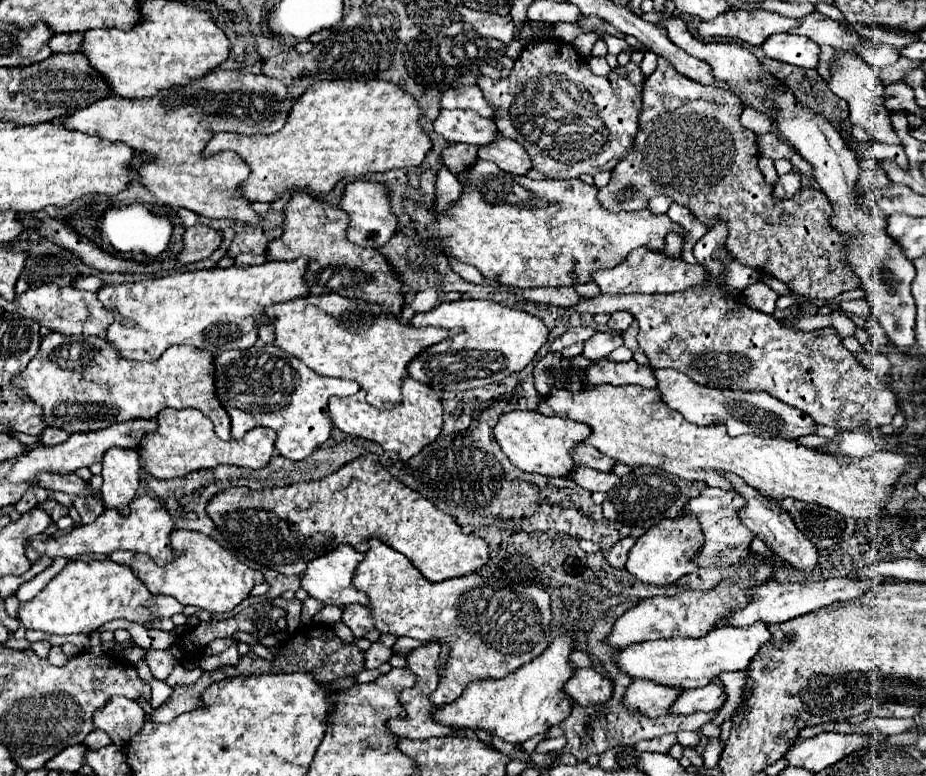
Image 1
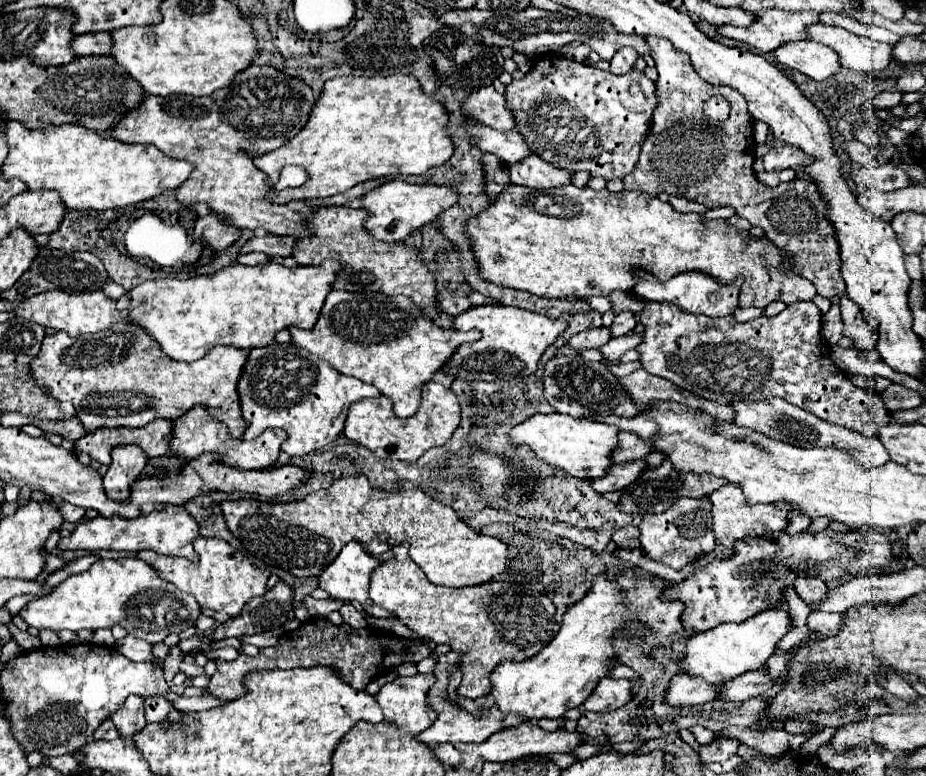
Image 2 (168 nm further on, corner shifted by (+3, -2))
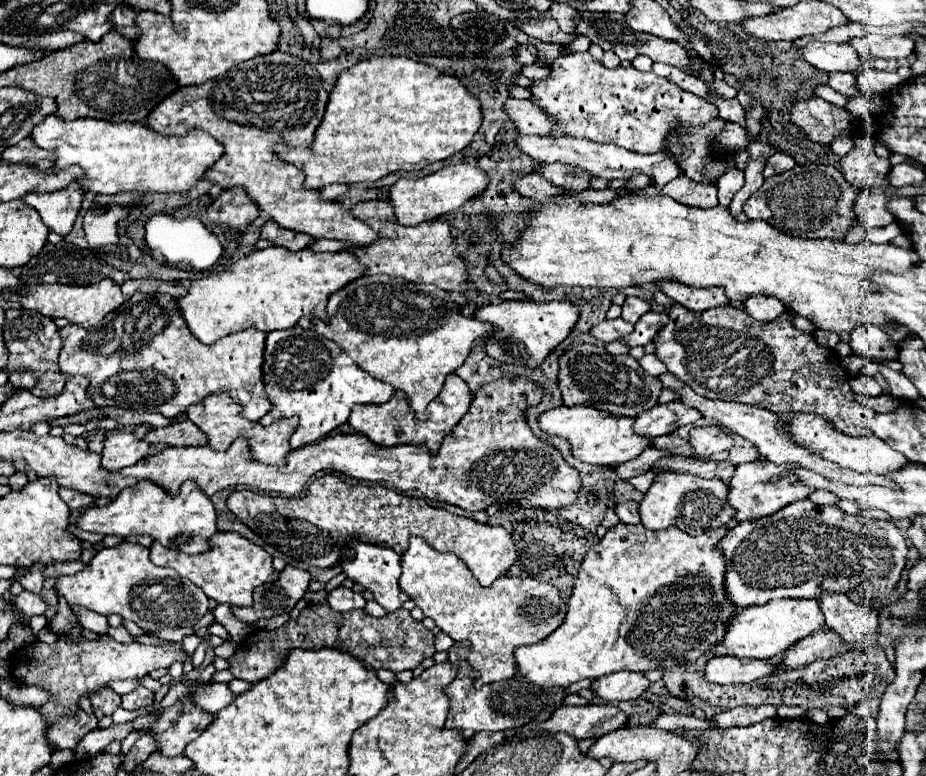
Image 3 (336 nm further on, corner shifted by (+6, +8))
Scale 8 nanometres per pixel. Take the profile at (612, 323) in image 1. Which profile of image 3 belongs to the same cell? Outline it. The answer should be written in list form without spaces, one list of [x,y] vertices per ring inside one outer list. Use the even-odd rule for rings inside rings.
[[[626,298],[626,302],[622,304],[622,318],[626,322],[630,322],[630,324],[636,324],[636,320],[648,310],[650,310],[650,306],[648,306],[646,300],[642,300],[642,298]]]

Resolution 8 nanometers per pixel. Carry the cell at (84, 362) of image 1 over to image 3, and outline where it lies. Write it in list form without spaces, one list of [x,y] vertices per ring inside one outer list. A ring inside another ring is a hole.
[[[136,294],[136,300],[122,304],[116,312],[110,312],[94,330],[86,330],[78,324],[68,324],[60,328],[62,350],[58,356],[60,372],[66,378],[76,374],[90,380],[88,400],[96,406],[116,406],[138,412],[158,412],[166,418],[176,418],[186,412],[190,404],[204,400],[208,394],[226,392],[230,398],[242,406],[240,416],[246,420],[260,420],[270,410],[270,400],[264,396],[264,384],[260,380],[260,352],[264,350],[264,332],[252,328],[228,334],[206,346],[200,344],[192,334],[188,334],[184,320],[176,312],[176,300],[170,294]]]

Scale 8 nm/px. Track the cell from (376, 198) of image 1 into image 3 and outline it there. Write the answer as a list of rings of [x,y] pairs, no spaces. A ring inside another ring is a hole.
[[[454,164],[446,166],[434,174],[422,176],[422,178],[400,178],[396,184],[390,186],[388,202],[394,208],[396,222],[402,226],[416,226],[422,222],[430,222],[438,218],[440,214],[452,212],[460,208],[466,200],[480,194],[486,186],[486,176],[482,170],[470,166],[470,164]]]

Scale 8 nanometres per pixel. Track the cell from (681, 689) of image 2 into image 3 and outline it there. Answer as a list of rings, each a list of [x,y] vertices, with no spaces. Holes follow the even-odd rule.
[[[732,656],[712,658],[704,666],[704,680],[714,684],[746,684],[776,672],[776,664],[768,660],[736,660]]]

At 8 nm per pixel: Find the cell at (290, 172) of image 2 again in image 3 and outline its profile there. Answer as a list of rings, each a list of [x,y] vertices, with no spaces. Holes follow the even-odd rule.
[[[270,52],[262,56],[254,56],[248,62],[240,64],[238,68],[230,70],[226,76],[220,76],[216,80],[210,80],[200,86],[184,86],[168,94],[146,118],[146,124],[150,130],[162,136],[186,136],[190,130],[204,130],[210,136],[214,136],[222,146],[224,154],[218,162],[214,162],[206,172],[204,180],[226,188],[242,186],[248,194],[248,198],[266,212],[280,228],[304,232],[312,238],[330,238],[330,240],[346,240],[352,244],[368,245],[370,240],[376,240],[376,232],[368,228],[364,222],[356,220],[340,202],[326,202],[318,198],[316,190],[304,190],[304,172],[296,168],[294,164],[282,162],[274,156],[272,146],[276,142],[290,142],[292,146],[308,146],[312,142],[312,136],[324,116],[324,108],[328,102],[328,92],[322,88],[318,74],[314,68],[284,52]]]

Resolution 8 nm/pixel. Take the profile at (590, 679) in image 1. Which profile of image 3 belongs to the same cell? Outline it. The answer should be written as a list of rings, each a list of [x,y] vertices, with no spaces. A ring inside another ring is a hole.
[[[612,672],[600,680],[594,680],[590,690],[596,698],[604,702],[620,702],[620,700],[636,700],[644,690],[648,690],[650,682],[640,672]]]

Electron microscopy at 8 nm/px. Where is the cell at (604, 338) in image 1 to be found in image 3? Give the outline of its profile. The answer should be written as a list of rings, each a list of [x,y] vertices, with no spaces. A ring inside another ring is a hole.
[[[650,310],[634,324],[634,330],[630,334],[620,338],[620,344],[624,344],[624,346],[644,346],[644,344],[652,342],[652,338],[660,330],[660,326],[664,326],[666,322],[668,322],[668,318],[664,316],[664,312],[652,312]]]

